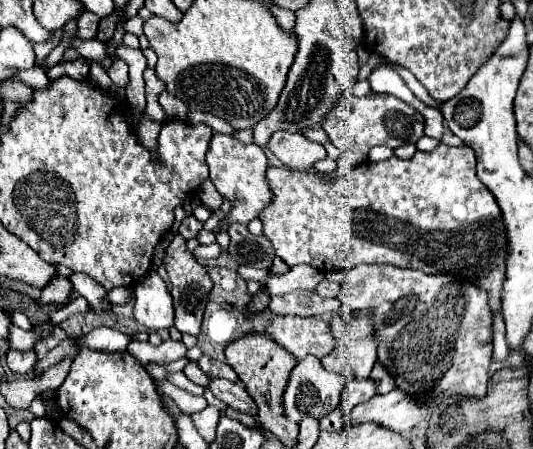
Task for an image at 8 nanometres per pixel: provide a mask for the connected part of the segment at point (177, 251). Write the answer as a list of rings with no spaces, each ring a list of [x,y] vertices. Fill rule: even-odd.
[[[178,234],[174,237],[172,243],[166,249],[166,255],[162,259],[168,277],[172,281],[172,297],[174,297],[174,327],[180,333],[188,335],[198,335],[200,325],[202,325],[202,315],[204,315],[204,305],[208,301],[208,293],[212,289],[212,281],[206,273],[206,269],[196,261],[192,251],[186,249],[184,237]]]

